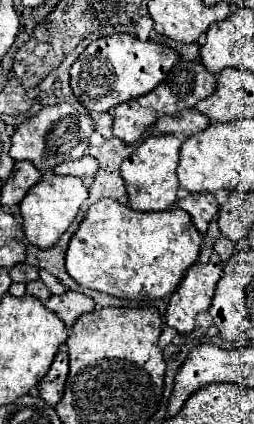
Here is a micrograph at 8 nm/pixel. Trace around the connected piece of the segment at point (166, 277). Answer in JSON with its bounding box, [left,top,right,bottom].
[67,199,203,299]

